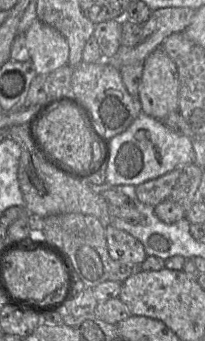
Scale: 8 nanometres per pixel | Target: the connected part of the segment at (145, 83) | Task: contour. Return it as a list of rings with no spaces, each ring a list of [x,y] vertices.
[[[161,46],[143,62],[139,100],[143,113],[159,120],[179,110],[177,66]]]

